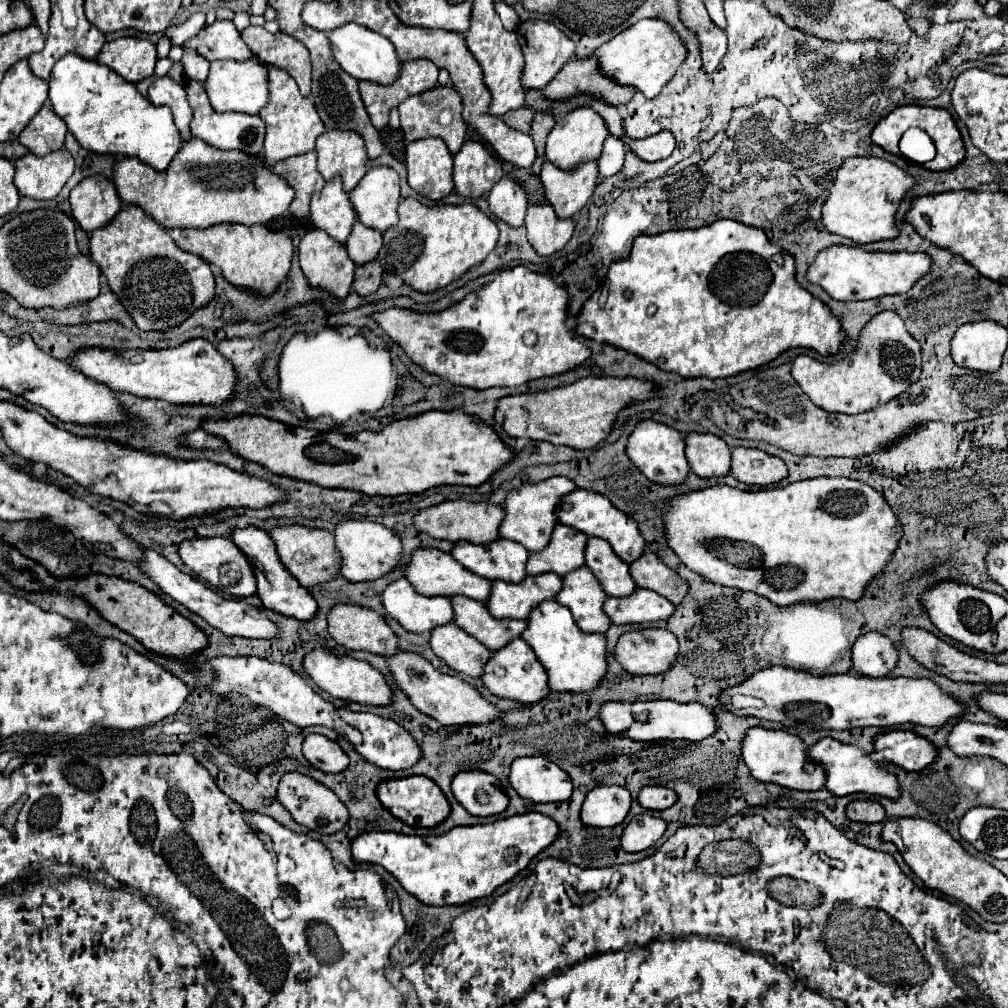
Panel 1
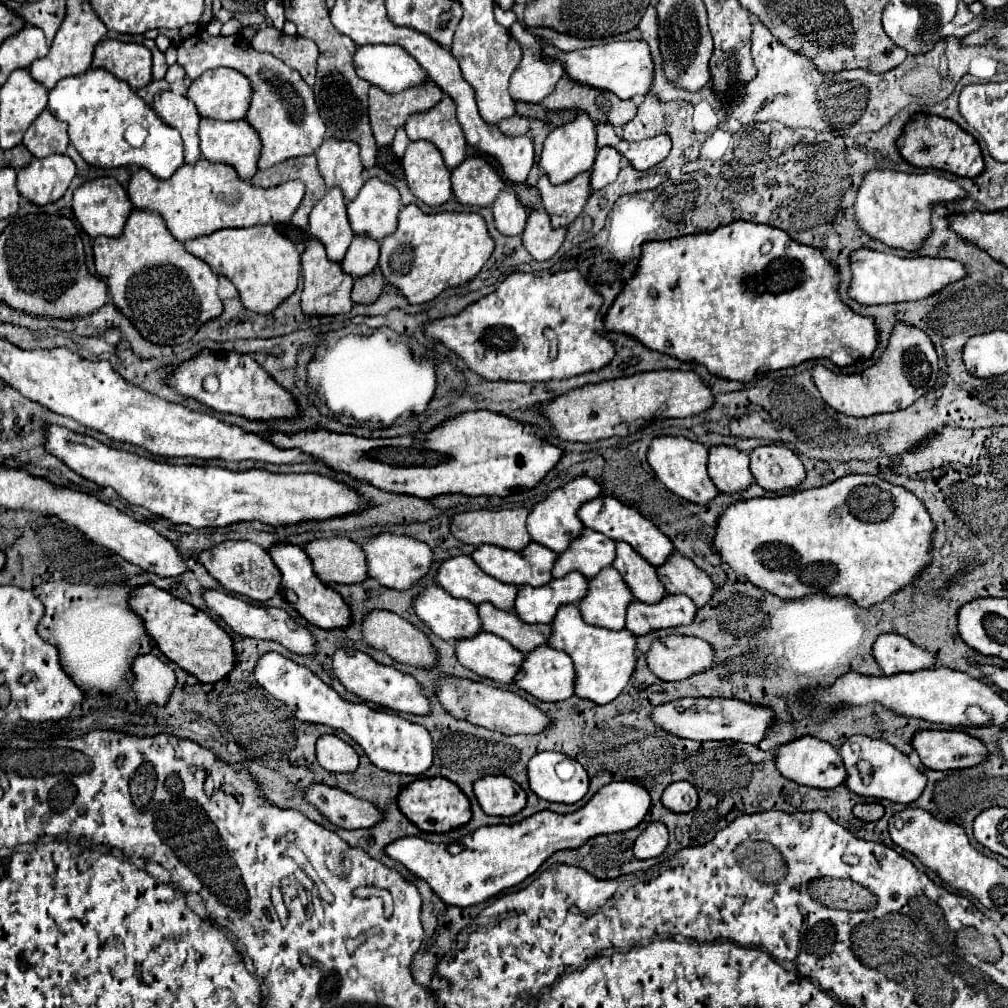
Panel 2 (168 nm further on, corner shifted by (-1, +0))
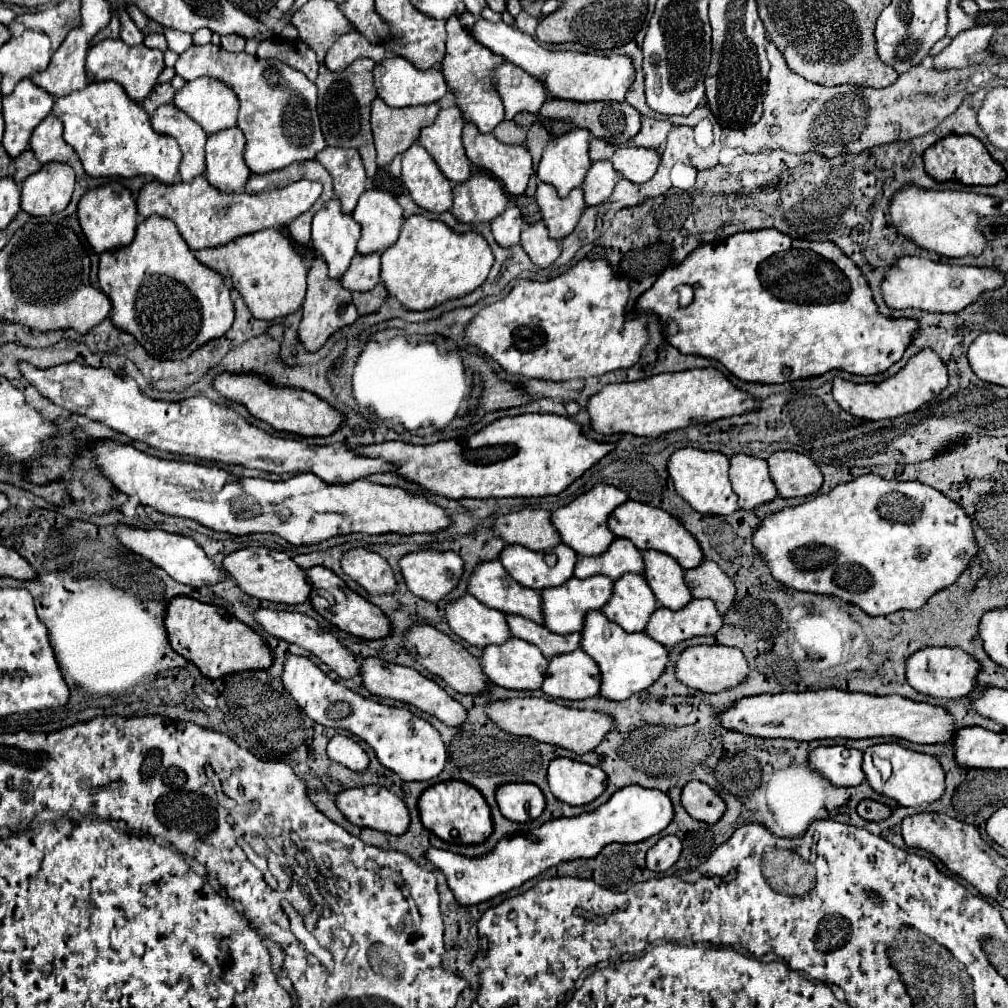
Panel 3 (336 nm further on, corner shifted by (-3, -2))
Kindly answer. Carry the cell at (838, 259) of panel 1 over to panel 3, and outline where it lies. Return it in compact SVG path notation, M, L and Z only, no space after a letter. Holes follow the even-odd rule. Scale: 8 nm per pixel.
M904 256L896 260L880 284L884 302L888 308L920 308L926 312L958 312L968 306L984 290L994 290L1002 286L1002 274L992 268L976 266L950 266L940 264L930 258Z

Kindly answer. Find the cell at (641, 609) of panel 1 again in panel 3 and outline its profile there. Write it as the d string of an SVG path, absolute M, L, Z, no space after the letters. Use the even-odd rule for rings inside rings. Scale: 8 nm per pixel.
M690 600L688 606L682 610L668 610L668 608L656 608L650 614L650 620L646 624L644 634L654 638L656 642L664 646L674 646L686 638L692 636L704 636L704 634L716 634L722 628L722 616L716 612L716 606L712 600Z

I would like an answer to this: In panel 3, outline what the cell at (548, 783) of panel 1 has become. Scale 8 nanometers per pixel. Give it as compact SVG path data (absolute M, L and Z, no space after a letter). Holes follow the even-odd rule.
M554 758L548 766L548 786L560 802L582 806L604 792L606 774L604 770L578 760Z

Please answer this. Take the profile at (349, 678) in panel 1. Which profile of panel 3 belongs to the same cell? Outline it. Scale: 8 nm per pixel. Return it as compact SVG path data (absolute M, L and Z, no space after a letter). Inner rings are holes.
M370 656L370 658L362 658L360 662L360 680L362 686L378 696L378 698L390 698L390 700L398 700L410 706L416 706L418 710L436 716L440 722L444 722L446 726L460 726L462 722L466 722L466 710L462 704L458 704L454 698L450 698L434 680L424 678L420 672L416 672L414 668L406 668L406 666L398 666L398 664L390 664L380 660L378 656Z

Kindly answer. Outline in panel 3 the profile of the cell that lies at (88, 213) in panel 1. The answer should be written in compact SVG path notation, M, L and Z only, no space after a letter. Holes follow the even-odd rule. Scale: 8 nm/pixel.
M110 182L104 186L92 188L78 202L78 220L80 220L86 240L98 254L118 248L118 246L128 246L132 242L136 226L138 226L136 200L134 200L132 192L128 188L124 188L120 182Z

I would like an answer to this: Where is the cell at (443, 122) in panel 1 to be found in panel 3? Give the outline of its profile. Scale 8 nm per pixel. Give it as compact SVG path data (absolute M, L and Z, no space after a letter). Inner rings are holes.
M458 106L442 108L434 124L420 130L418 144L422 144L436 160L444 176L452 182L462 182L470 176L470 160L462 144L464 118Z

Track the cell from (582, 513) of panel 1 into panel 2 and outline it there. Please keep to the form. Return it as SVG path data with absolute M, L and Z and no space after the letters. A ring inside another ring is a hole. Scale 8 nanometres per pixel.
M600 496L596 500L586 502L584 508L580 508L578 516L586 528L592 528L592 530L602 532L606 536L612 536L612 540L616 540L616 542L624 540L624 542L632 544L632 548L636 552L640 552L654 566L664 564L676 552L672 548L672 542L668 540L668 536L664 536L664 532L660 532L660 528L656 528L656 524L652 524L652 520L644 518L636 508L630 508L618 500L610 500L606 496Z

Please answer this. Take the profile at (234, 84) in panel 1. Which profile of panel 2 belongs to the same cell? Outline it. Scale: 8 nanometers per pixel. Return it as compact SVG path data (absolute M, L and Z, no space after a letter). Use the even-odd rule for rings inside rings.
M216 68L208 70L196 80L192 80L190 88L186 90L186 98L194 102L198 108L198 114L202 118L212 118L212 120L240 120L244 118L248 104L250 104L250 82L244 78L242 72L230 70L230 68Z

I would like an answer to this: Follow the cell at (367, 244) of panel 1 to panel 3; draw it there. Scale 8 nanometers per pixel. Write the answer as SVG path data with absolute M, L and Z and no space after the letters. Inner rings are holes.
M378 252L356 254L350 262L350 268L340 278L340 282L350 292L354 290L366 292L374 288L380 282L380 254Z

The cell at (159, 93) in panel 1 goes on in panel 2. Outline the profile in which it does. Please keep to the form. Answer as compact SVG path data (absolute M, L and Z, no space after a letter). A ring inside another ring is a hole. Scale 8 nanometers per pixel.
M160 92L154 98L152 110L160 114L160 120L164 120L168 126L180 132L184 140L184 162L196 164L202 156L198 138L200 116L196 106L186 96L178 96L174 92Z

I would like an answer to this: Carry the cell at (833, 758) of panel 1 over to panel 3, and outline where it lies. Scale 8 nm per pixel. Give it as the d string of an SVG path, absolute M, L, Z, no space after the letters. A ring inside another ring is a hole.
M886 742L886 744L876 744L876 746L868 746L864 750L864 764L862 770L866 774L866 782L870 784L870 788L886 798L896 800L900 806L920 806L920 804L930 804L934 800L938 800L944 794L944 772L938 764L938 760L934 760L928 754L920 754L914 750L906 750L896 742ZM872 756L880 756L880 758L888 758L892 762L892 776L886 782L880 782L880 774L872 764Z

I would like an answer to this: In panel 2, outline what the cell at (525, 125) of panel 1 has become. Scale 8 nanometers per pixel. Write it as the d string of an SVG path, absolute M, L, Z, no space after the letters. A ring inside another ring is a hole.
M514 114L512 118L506 118L502 122L498 122L498 128L502 134L506 136L520 136L520 134L528 134L530 130L530 120L524 116Z

